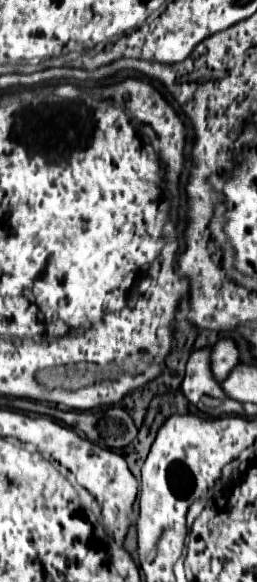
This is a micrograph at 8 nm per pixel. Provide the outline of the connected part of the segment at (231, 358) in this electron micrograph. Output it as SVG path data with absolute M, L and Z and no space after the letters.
M230 338L220 340L214 346L214 352L212 352L212 372L214 372L214 376L220 382L226 380L228 374L232 372L232 368L238 364L238 360L240 360L240 350L238 350L236 342L230 340Z

